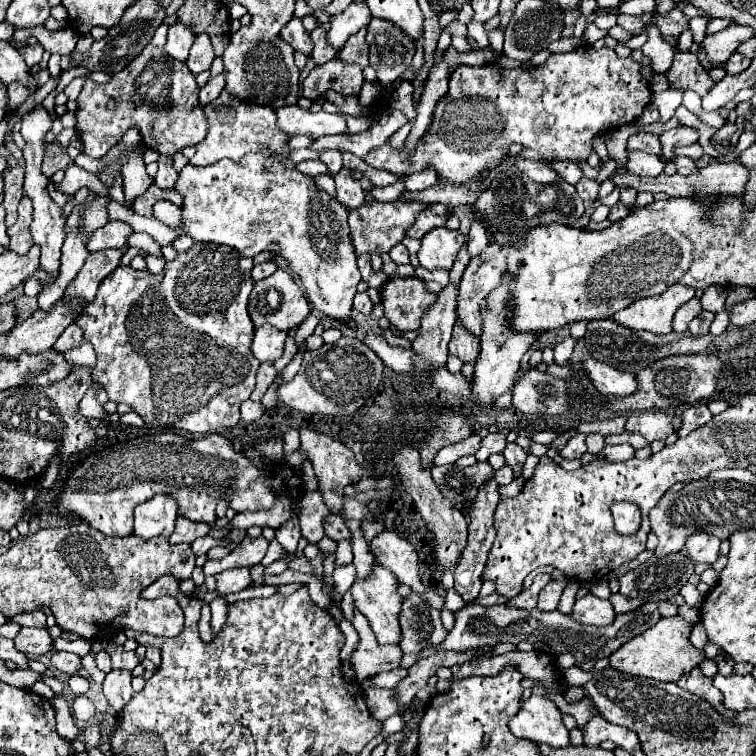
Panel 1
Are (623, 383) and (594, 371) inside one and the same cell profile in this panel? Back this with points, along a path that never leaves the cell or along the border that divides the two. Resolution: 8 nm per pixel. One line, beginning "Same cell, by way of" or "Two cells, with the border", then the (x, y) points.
Same cell, by way of (609, 384)

